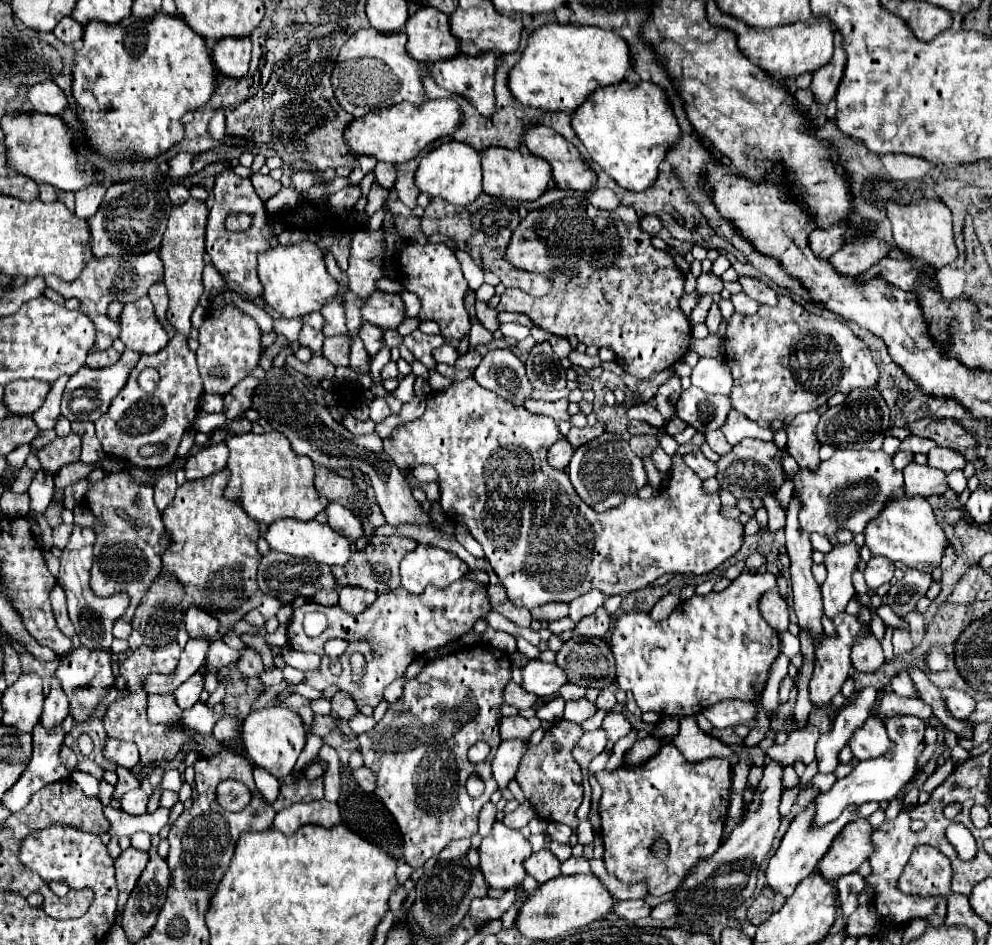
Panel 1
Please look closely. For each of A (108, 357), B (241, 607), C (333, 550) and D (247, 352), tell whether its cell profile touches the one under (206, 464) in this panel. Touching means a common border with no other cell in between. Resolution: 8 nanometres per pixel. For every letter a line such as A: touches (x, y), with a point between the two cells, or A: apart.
A: apart
B: touches (208, 475)
C: apart
D: apart

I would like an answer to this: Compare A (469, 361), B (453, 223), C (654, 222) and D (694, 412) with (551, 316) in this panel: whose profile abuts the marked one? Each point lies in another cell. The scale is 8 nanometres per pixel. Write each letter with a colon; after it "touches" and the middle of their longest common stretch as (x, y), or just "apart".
A: apart
B: touches (525, 268)
C: touches (643, 228)
D: apart

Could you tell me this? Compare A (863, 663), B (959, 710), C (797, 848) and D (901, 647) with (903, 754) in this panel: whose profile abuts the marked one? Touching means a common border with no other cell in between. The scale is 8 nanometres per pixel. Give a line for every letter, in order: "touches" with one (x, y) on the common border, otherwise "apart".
A: apart
B: apart
C: touches (831, 820)
D: apart

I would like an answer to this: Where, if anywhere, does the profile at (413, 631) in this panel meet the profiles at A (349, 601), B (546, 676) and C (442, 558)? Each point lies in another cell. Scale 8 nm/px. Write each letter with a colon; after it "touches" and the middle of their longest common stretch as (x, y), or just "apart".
A: touches (357, 612)
B: apart
C: touches (431, 584)

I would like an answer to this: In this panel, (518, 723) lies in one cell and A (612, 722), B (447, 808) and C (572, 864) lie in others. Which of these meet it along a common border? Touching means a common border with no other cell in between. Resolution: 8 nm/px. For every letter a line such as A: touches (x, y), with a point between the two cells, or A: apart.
A: apart
B: touches (498, 728)
C: apart

